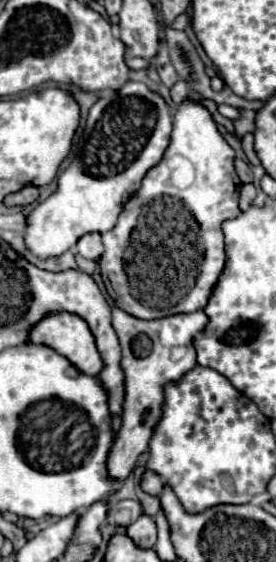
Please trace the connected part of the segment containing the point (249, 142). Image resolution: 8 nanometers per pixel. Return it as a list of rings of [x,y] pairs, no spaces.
[[[252,133],[246,134],[241,139],[241,144],[243,151],[245,151],[245,155],[247,155],[247,159],[249,159],[249,163],[251,165],[259,165],[259,159],[257,159],[257,155],[254,149],[254,136]]]

